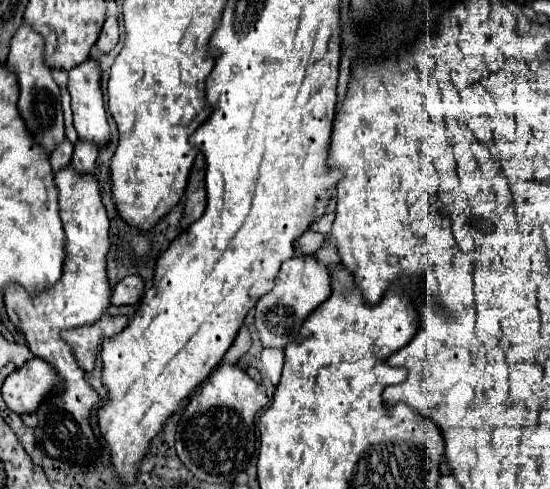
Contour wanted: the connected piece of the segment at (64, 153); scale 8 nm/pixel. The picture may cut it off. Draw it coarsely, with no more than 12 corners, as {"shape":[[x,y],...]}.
{"shape":[[60,143],[50,155],[54,173],[66,167],[72,159],[72,143]]}

